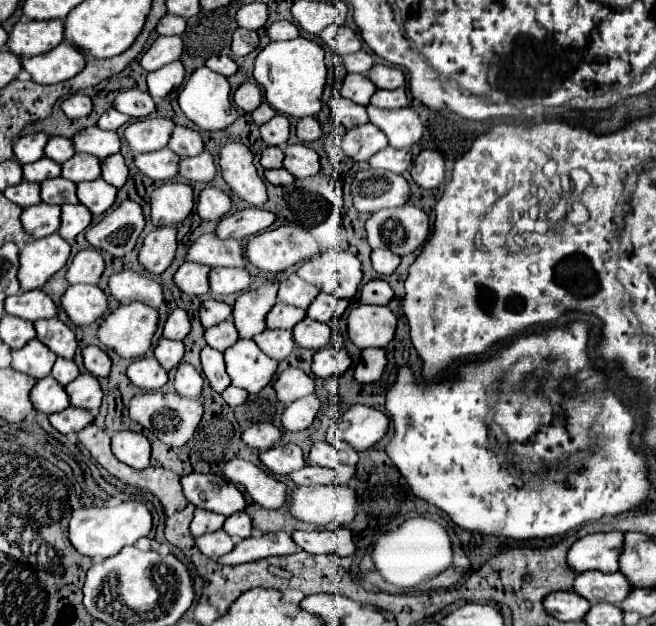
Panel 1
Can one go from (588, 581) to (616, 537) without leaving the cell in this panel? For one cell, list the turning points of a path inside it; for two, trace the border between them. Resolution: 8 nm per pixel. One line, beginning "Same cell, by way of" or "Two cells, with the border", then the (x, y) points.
Two cells, with the border (576, 575), (588, 571), (601, 571), (607, 574), (612, 574), (618, 571)

